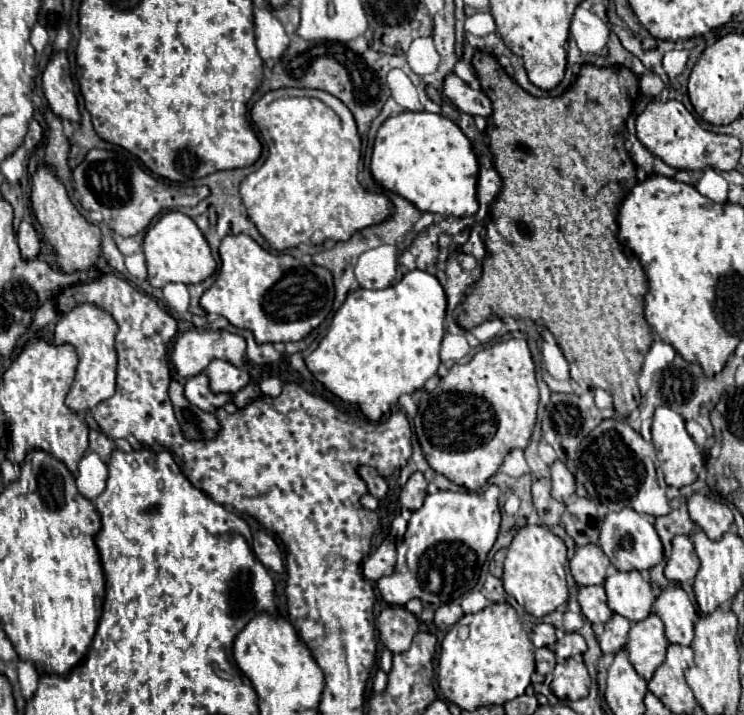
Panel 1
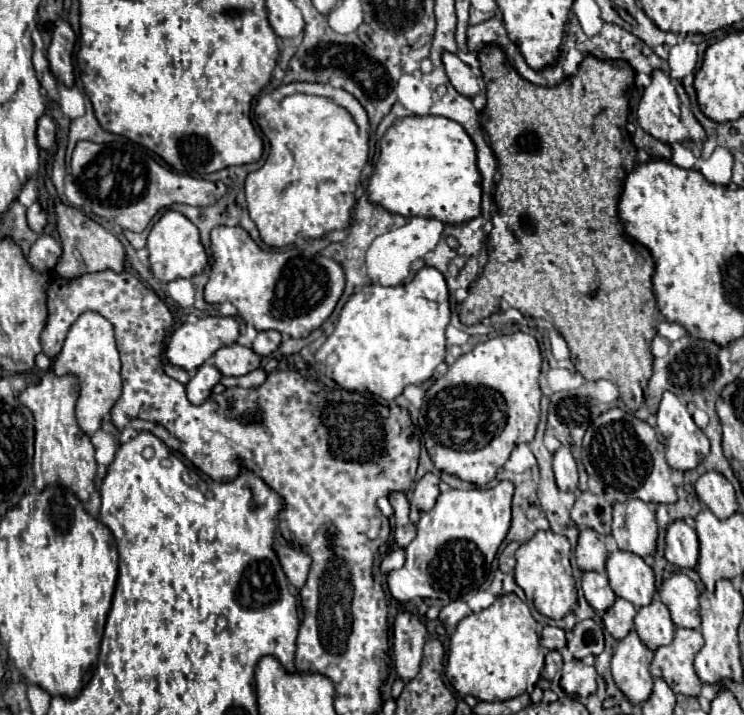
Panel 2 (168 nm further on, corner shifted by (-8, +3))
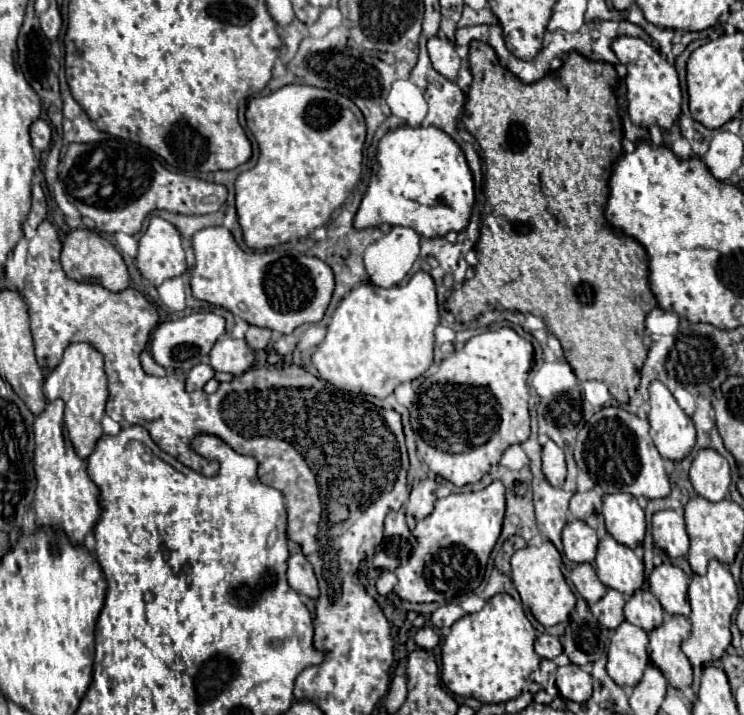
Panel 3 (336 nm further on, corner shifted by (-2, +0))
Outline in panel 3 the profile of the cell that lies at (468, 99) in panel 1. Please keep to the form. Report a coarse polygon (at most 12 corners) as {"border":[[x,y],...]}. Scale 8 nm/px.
{"border":[[427,41],[433,69],[457,81],[461,59],[449,41]]}

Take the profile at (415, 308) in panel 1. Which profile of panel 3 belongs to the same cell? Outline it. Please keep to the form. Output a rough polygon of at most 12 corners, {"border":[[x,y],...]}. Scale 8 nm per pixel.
{"border":[[433,277],[355,287],[311,355],[385,399],[433,365]]}

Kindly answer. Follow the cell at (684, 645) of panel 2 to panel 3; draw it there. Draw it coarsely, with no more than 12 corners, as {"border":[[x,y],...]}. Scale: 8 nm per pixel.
{"border":[[667,615],[649,633],[651,663],[675,689],[691,687],[691,663],[681,643],[687,617]]}

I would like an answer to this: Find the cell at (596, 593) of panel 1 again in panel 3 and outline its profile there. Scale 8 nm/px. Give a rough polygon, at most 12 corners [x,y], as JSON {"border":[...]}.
{"border":[[591,563],[575,565],[571,581],[579,595],[597,603],[607,587]]}

